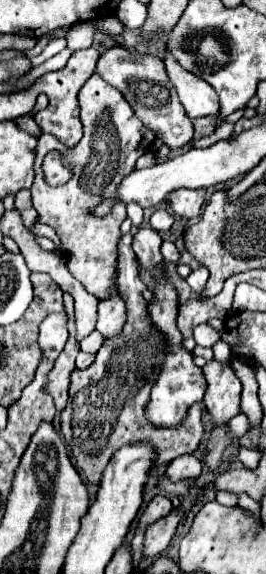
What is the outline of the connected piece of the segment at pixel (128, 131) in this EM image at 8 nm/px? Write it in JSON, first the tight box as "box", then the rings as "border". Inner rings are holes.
{"box":[32,72,154,300],"border":[[[96,72],[90,76],[90,80],[82,86],[80,94],[78,94],[78,100],[80,100],[80,118],[82,118],[82,124],[84,124],[84,136],[82,140],[78,142],[78,146],[70,152],[70,150],[64,150],[66,146],[60,144],[56,138],[52,138],[50,134],[42,134],[38,138],[38,146],[36,146],[36,160],[34,160],[34,184],[32,184],[32,202],[34,202],[34,208],[38,210],[38,220],[42,224],[48,224],[56,230],[62,246],[66,248],[64,250],[64,258],[66,258],[66,266],[68,270],[72,272],[72,276],[76,280],[80,280],[84,284],[84,288],[94,294],[98,300],[106,300],[112,296],[112,292],[116,290],[118,296],[120,290],[118,290],[118,284],[116,284],[116,260],[118,260],[118,240],[120,240],[120,224],[126,220],[126,206],[122,202],[116,202],[112,206],[112,210],[106,214],[106,216],[96,216],[92,214],[92,210],[108,200],[108,198],[116,198],[116,192],[118,192],[118,186],[120,182],[134,170],[134,164],[136,160],[152,146],[154,142],[154,134],[150,134],[150,130],[132,114],[132,108],[130,104],[124,100],[124,96],[112,88],[108,82],[104,82]],[[48,152],[60,152],[62,154],[62,162],[64,166],[72,172],[72,178],[58,186],[58,188],[48,188],[46,180],[44,180],[44,174],[42,174],[42,160]]]}

